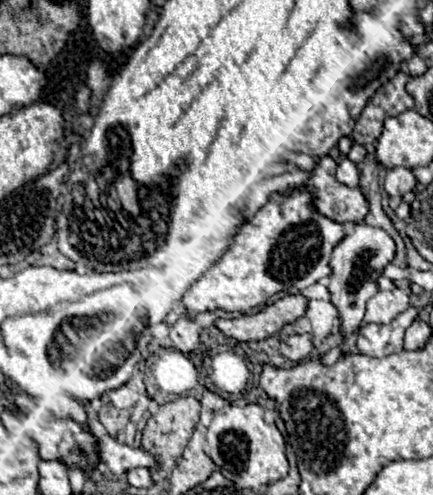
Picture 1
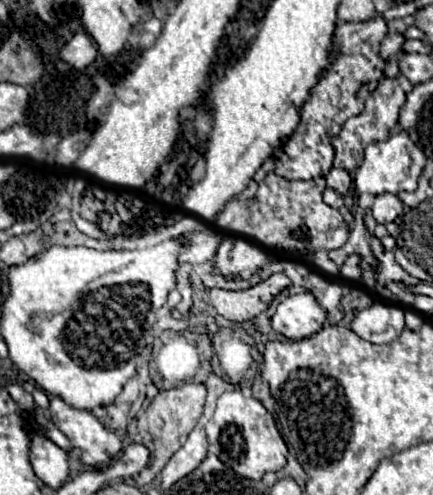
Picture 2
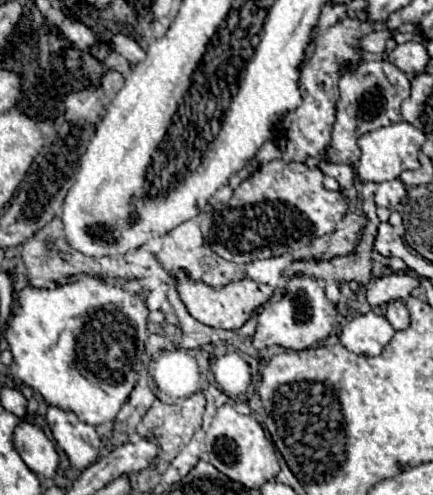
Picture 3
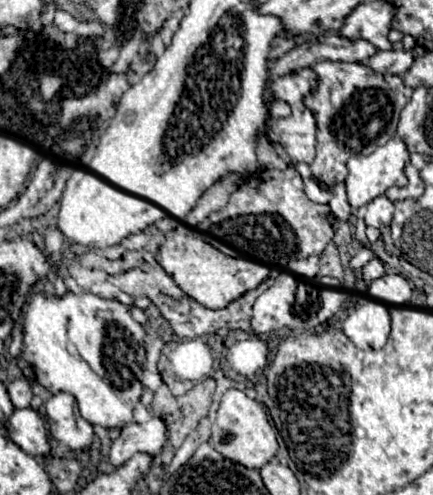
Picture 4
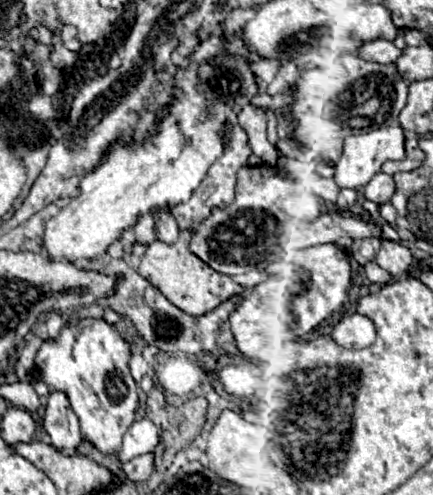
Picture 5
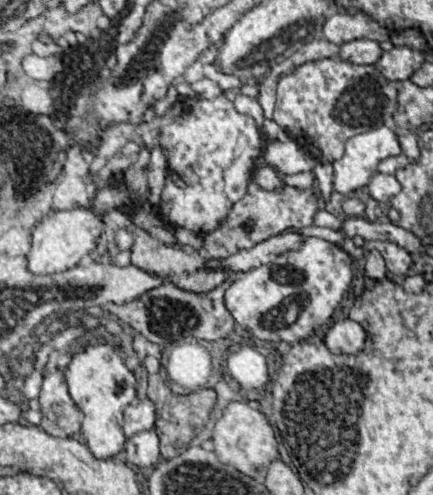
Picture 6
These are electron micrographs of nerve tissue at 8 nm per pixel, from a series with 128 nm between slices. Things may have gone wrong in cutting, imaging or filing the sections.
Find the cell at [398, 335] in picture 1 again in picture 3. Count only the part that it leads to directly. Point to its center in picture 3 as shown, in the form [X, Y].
[367, 336]

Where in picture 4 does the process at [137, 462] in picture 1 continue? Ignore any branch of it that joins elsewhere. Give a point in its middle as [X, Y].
[66, 426]

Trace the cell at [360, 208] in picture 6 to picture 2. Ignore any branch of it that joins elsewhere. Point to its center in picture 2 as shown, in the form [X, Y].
[340, 180]

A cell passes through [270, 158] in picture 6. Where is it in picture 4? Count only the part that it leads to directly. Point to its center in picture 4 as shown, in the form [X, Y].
[319, 194]

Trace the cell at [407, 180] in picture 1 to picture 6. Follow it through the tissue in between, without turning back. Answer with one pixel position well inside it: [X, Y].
[384, 187]

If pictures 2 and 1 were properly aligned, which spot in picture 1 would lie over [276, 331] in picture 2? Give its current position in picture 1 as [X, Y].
[273, 345]

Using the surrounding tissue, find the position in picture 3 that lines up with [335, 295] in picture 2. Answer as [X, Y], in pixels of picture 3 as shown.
[329, 312]

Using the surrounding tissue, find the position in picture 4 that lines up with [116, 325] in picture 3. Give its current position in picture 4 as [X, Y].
[120, 319]

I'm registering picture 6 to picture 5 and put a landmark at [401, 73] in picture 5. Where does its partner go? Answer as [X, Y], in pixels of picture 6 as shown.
[393, 73]

